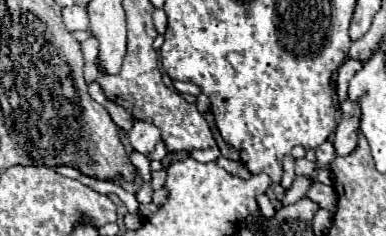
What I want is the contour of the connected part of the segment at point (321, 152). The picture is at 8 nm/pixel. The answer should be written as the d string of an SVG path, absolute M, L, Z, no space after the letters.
M329 140L323 142L315 152L317 152L317 162L321 162L321 164L331 164L337 158L335 148L333 148L333 144Z

